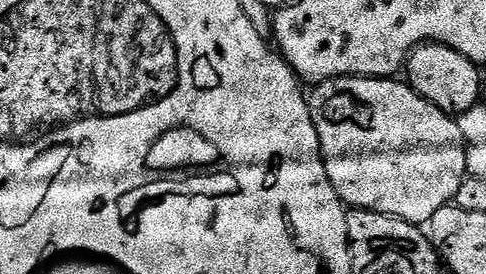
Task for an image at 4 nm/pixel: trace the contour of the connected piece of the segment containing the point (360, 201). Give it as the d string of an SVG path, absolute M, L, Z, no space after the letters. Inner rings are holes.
M394 77L329 79L309 92L308 102L316 133L320 137L328 181L332 181L347 208L375 211L415 225L426 225L436 209L444 209L454 203L460 185L468 178L466 142L455 116L446 115L432 105L432 101L420 97L420 93L412 90L409 83L398 81Z

